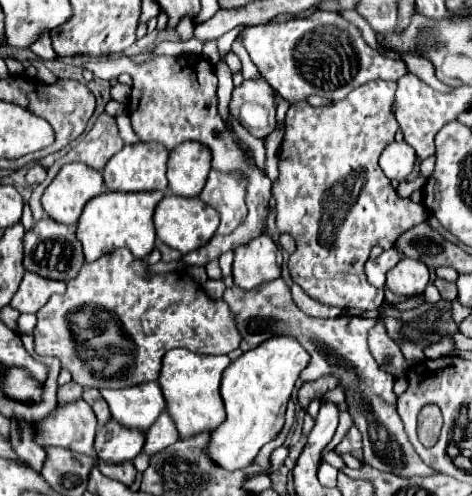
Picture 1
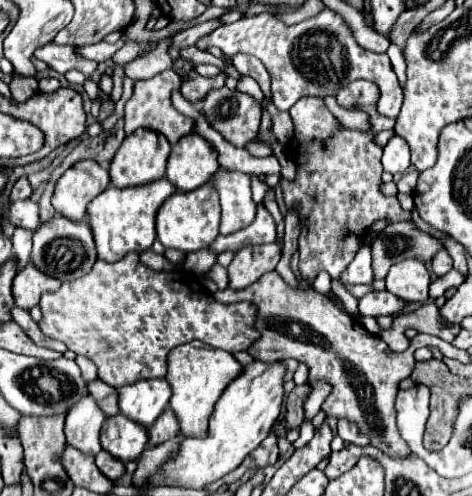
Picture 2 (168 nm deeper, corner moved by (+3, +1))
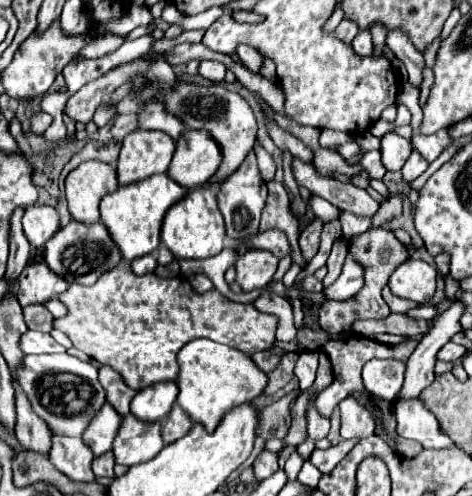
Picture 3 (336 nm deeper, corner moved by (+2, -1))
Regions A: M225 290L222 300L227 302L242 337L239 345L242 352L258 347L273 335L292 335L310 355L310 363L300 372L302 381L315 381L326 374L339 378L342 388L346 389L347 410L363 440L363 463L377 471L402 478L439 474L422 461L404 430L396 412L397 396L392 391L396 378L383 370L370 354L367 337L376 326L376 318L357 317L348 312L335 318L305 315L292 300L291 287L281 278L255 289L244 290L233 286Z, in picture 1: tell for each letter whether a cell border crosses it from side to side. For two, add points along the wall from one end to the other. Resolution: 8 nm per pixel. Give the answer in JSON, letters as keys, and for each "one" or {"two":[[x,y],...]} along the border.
{"A":"one"}

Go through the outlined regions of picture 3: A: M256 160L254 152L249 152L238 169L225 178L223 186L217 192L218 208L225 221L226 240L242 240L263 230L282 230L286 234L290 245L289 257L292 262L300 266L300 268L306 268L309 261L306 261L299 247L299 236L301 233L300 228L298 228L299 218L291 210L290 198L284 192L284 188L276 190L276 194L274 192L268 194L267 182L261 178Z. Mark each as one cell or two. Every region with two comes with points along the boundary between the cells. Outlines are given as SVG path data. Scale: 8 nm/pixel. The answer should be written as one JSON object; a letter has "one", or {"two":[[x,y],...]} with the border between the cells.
{"A":{"two":[[268,194],[260,212],[259,230]]}}

